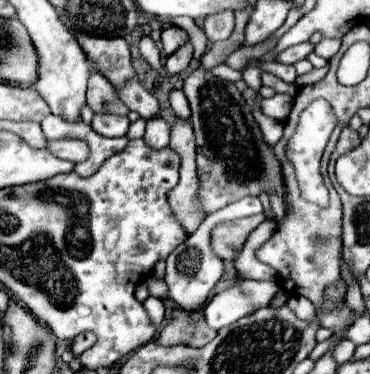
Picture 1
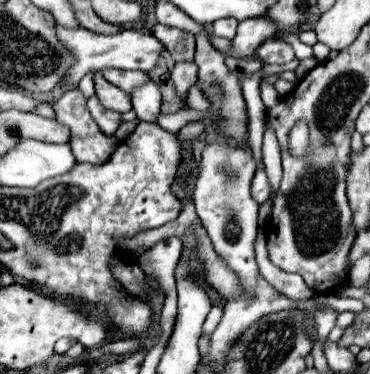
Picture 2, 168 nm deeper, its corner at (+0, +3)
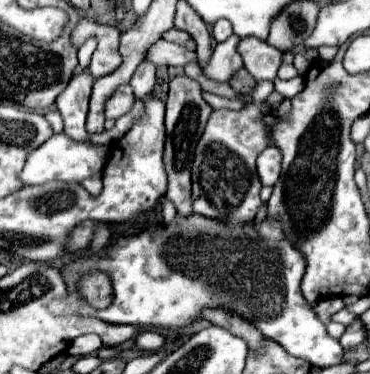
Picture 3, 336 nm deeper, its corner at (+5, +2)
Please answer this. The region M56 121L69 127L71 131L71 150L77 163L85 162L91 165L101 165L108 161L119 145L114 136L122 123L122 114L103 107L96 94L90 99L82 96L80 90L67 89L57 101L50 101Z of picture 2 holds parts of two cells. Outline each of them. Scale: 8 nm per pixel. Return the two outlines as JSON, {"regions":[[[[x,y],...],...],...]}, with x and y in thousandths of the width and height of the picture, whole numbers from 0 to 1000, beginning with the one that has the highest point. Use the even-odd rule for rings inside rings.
{"regions":[[[[181,238],[154,270],[135,270],[146,294],[151,324],[165,334],[186,340],[192,350],[192,401],[208,436],[230,433],[246,441],[273,441],[292,430],[322,388],[322,374],[311,364],[281,358],[254,324],[243,294],[235,286],[235,265],[222,257],[216,241]]],[[[259,251],[235,265],[235,286],[281,358],[308,364],[330,329],[330,305],[278,286]]]]}

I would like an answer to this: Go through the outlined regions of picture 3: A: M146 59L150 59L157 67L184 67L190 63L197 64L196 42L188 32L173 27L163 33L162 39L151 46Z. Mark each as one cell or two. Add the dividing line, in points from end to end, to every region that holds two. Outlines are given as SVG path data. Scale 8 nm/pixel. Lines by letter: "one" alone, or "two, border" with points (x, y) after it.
A: two, border (162, 39), (179, 43), (187, 49), (195, 51)

